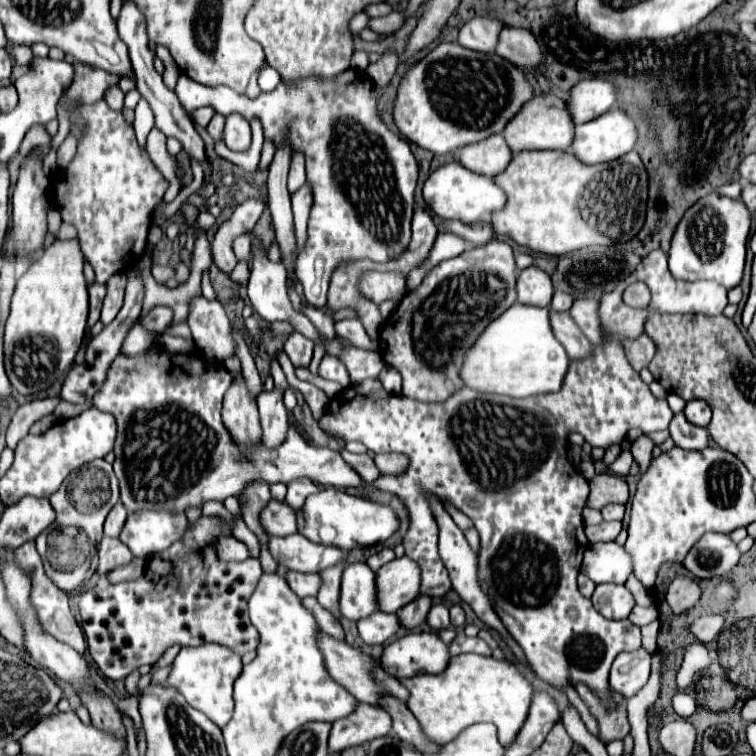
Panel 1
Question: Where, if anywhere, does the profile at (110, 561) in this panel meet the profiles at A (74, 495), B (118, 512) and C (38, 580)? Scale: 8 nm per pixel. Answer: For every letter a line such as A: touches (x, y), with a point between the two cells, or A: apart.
A: touches (97, 555)
B: touches (111, 536)
C: apart

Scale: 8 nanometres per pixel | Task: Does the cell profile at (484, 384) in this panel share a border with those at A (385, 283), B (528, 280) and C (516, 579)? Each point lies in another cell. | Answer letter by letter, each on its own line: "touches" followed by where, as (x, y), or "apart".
A: apart
B: touches (532, 305)
C: touches (521, 397)

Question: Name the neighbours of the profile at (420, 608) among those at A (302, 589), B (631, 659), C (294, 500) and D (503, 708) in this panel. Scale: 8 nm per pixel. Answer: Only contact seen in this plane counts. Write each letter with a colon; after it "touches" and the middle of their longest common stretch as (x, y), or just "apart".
A: apart
B: apart
C: apart
D: apart

